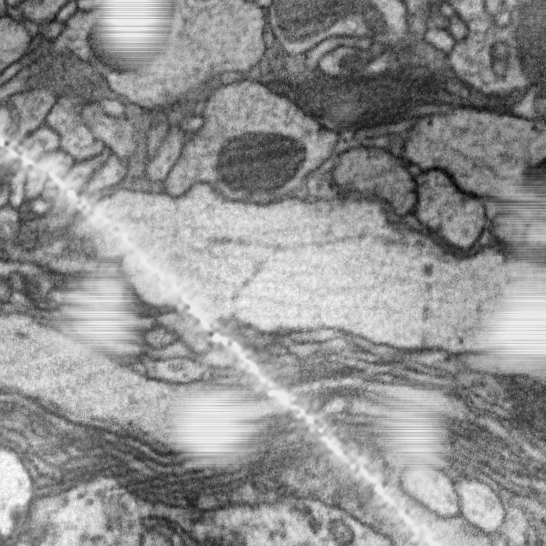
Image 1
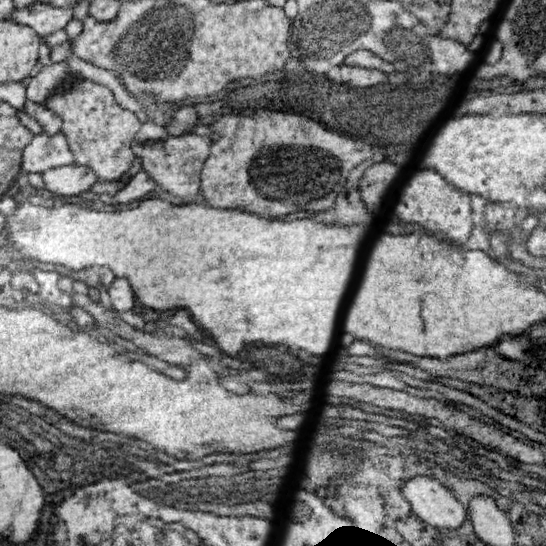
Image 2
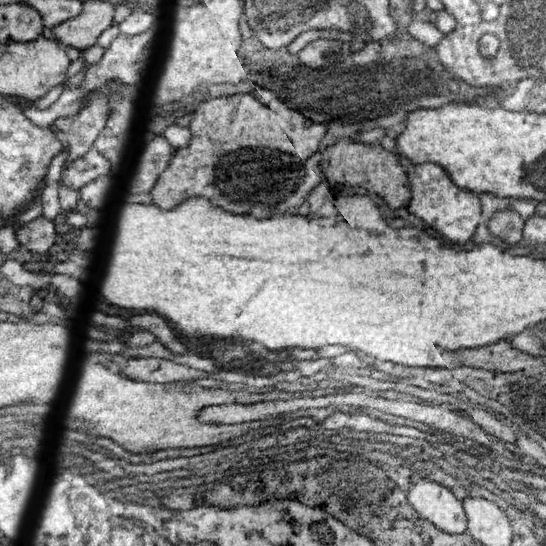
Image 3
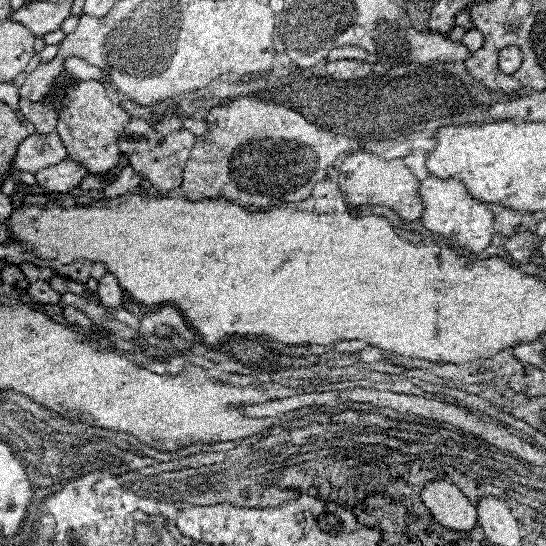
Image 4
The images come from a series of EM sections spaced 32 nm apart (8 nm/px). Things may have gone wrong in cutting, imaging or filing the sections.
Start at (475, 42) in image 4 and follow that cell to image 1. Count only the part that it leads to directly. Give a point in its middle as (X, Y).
(457, 28)

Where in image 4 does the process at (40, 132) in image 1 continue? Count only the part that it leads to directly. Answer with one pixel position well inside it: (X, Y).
(38, 151)

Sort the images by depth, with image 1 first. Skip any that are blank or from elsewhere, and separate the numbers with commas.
1, 3, 4, 2

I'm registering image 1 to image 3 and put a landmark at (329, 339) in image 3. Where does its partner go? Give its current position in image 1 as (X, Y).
(325, 323)

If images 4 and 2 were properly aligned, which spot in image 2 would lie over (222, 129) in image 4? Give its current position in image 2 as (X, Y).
(239, 136)

